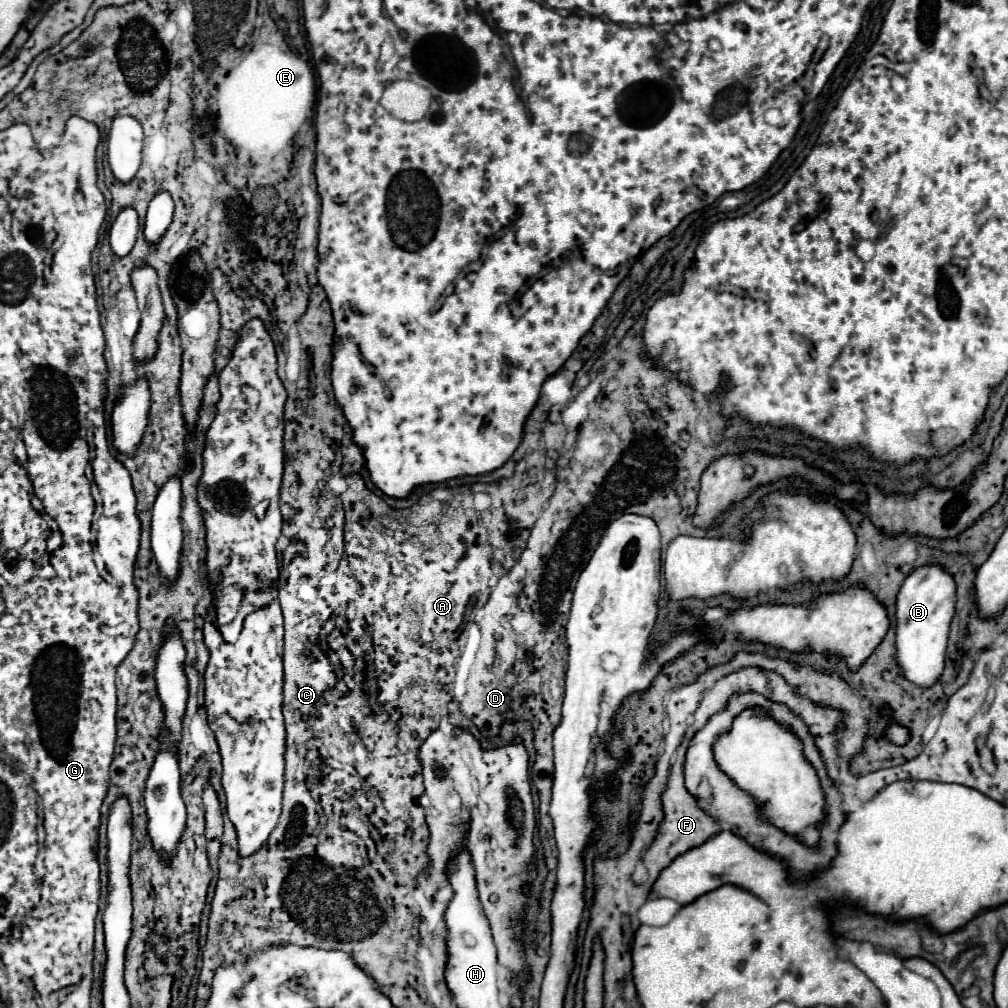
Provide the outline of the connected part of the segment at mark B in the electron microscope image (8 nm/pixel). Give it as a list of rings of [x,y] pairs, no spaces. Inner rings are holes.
[[[923,566],[913,570],[899,594],[897,594],[897,626],[895,626],[895,648],[897,664],[905,680],[915,686],[933,686],[945,668],[945,650],[949,638],[949,624],[955,614],[955,582],[939,566]]]

